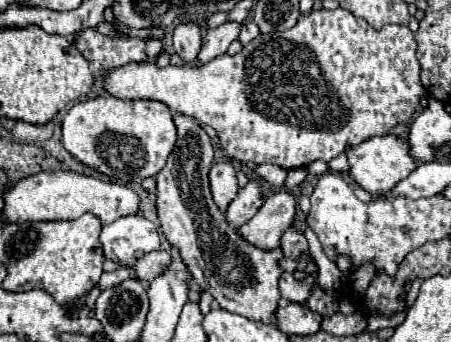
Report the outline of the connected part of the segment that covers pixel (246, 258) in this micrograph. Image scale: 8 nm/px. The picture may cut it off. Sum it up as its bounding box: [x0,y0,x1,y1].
[155,114,283,324]

